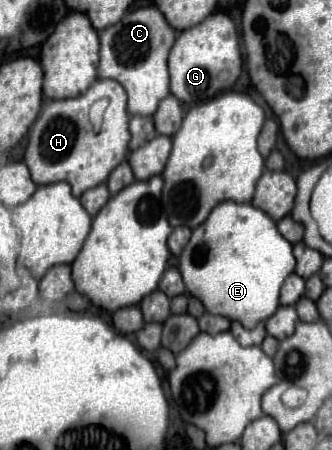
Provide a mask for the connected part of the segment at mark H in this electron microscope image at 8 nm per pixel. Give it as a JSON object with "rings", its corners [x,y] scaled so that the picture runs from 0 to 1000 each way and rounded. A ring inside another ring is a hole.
{"rings":[[[292,176],[250,211],[190,224],[142,224],[87,291],[87,318],[75,331],[75,367],[93,380],[105,411],[196,402],[214,411],[220,433],[244,438],[274,416],[322,402],[328,384],[377,353],[389,318],[389,251],[370,193],[340,176]],[[292,220],[328,220],[328,238],[310,260],[298,296],[280,291],[268,269],[268,238]]]}

